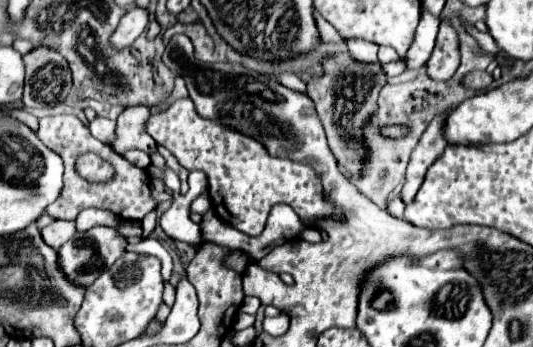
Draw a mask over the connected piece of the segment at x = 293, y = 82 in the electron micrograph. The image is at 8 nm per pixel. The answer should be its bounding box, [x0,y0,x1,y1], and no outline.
[276,72,306,92]

